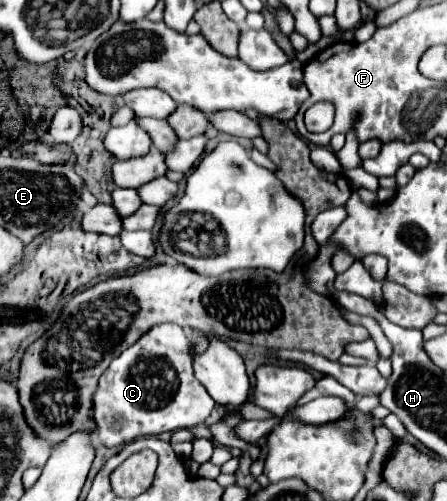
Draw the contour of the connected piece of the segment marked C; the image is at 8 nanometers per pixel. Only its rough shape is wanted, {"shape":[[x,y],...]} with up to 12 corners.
{"shape":[[157,324],[95,392],[97,438],[119,448],[189,428],[215,402],[189,348],[205,336]]}

